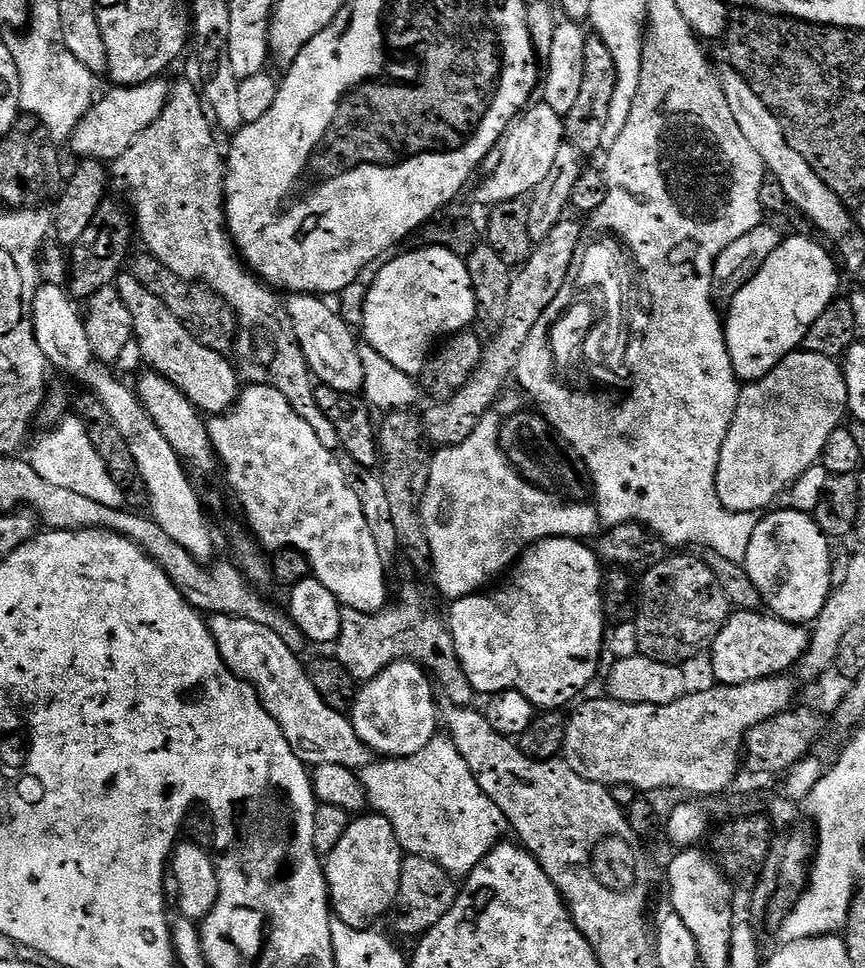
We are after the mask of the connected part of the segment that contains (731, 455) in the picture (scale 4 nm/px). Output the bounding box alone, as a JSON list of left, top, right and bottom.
[716,350,849,512]

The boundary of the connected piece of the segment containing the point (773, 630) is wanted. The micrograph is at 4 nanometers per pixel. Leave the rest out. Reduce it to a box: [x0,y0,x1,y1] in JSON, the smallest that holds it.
[710,611,809,684]

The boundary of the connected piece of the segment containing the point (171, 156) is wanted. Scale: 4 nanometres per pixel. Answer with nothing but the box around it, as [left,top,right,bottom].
[110,80,341,453]

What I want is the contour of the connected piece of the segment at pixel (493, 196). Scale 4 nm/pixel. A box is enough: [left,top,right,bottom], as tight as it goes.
[476,103,565,206]

